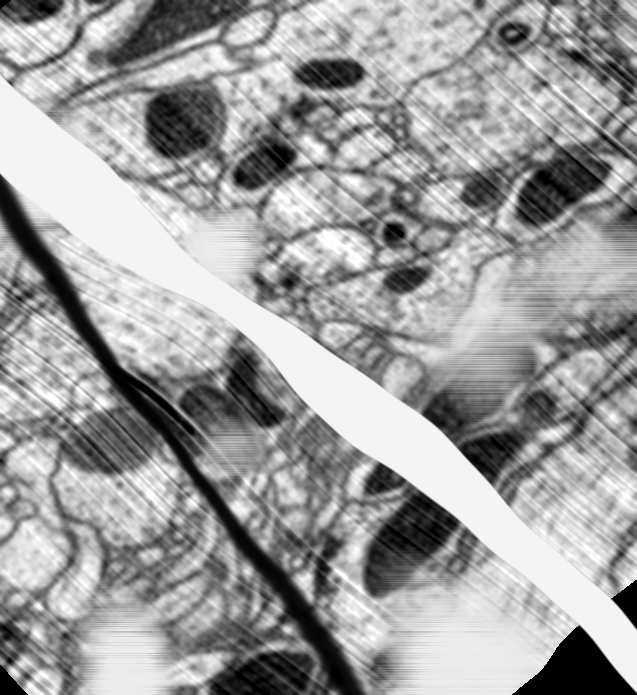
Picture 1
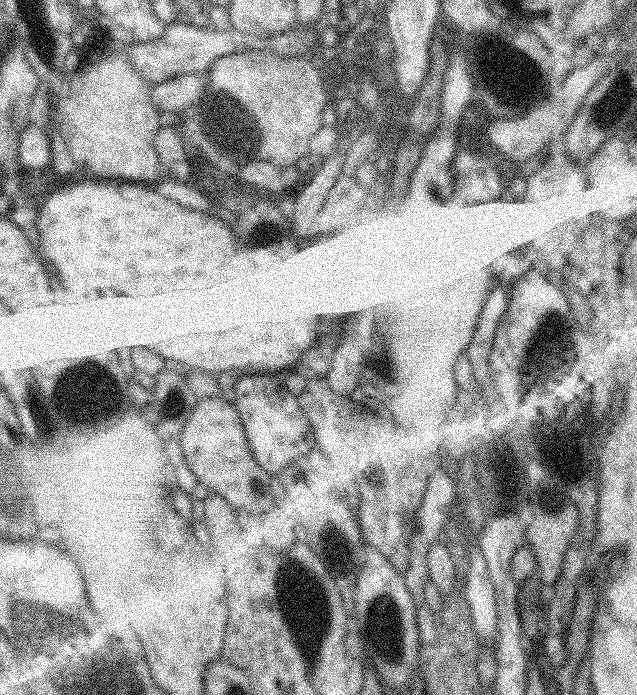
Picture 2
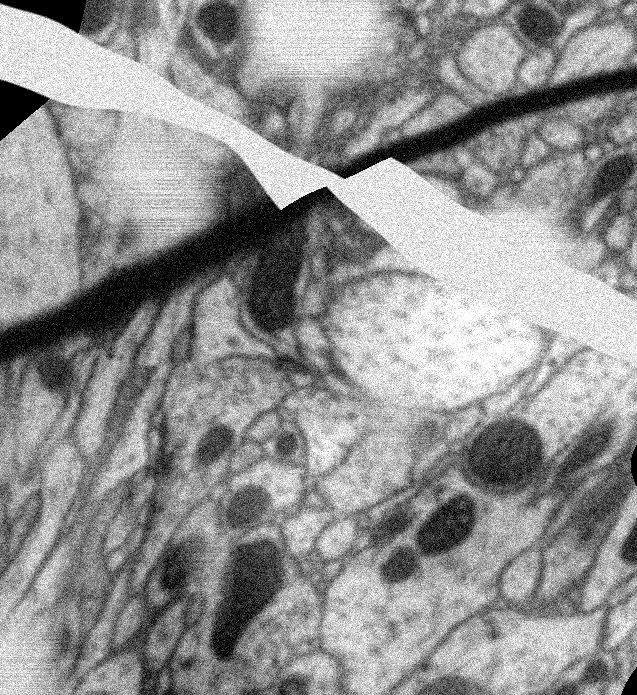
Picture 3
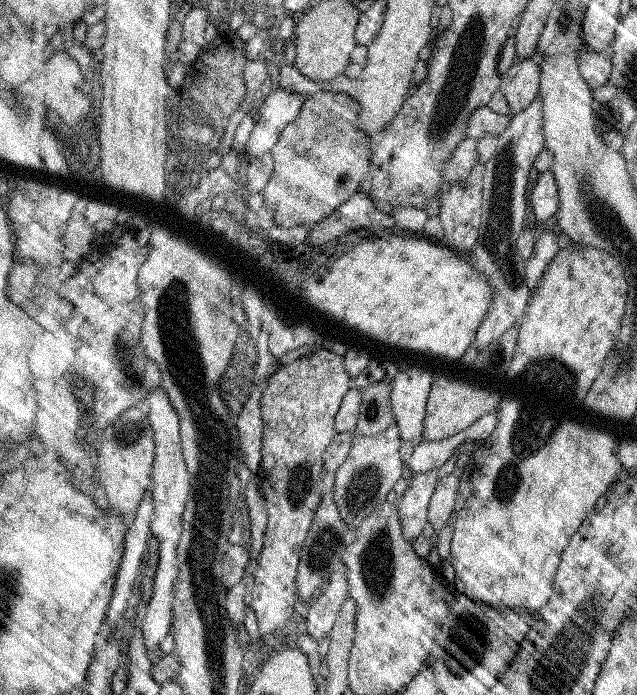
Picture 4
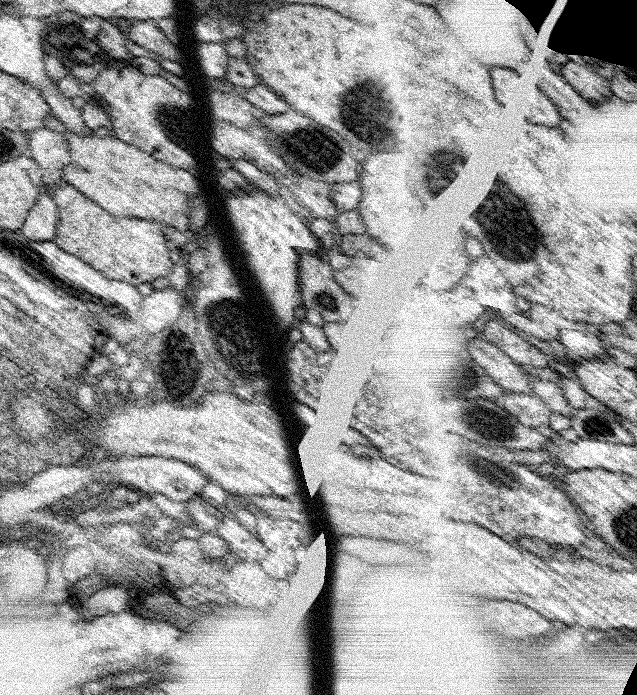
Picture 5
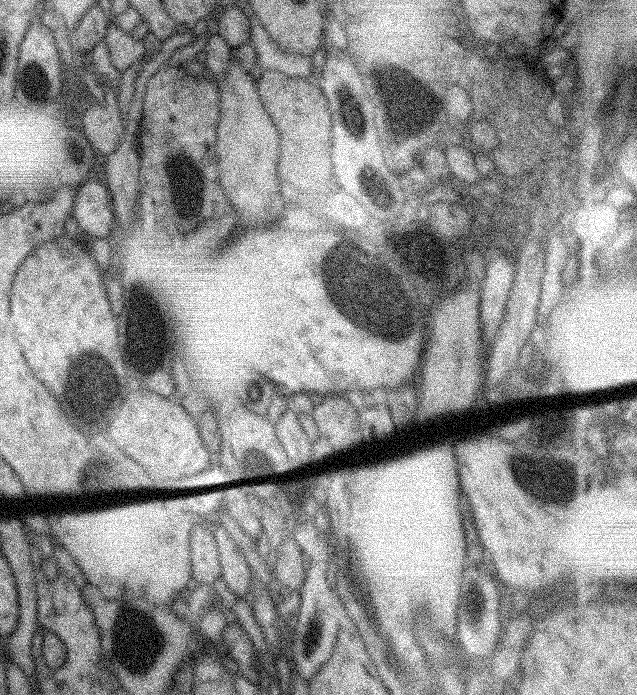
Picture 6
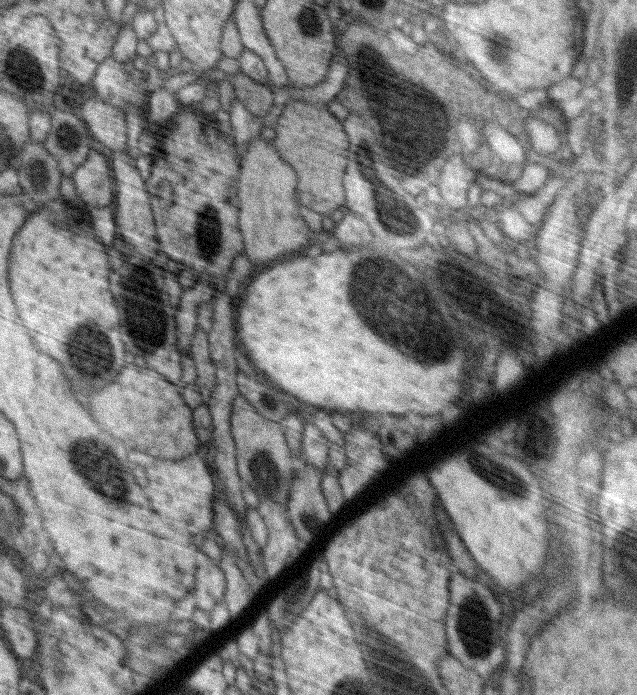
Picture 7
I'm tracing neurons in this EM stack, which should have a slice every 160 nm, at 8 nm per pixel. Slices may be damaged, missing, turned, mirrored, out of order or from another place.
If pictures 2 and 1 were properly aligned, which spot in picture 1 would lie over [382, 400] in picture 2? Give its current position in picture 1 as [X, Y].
[378, 348]

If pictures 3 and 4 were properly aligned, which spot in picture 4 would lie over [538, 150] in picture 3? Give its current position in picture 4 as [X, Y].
[445, 144]

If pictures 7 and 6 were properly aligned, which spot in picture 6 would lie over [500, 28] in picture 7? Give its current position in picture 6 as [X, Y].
[483, 8]

